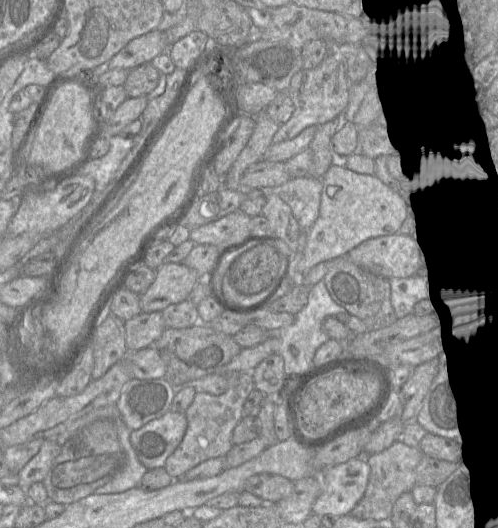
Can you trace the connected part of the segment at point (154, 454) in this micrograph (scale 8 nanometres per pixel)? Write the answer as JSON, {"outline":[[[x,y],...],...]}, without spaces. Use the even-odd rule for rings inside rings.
{"outline":[[[168,411],[161,417],[151,420],[130,434],[131,445],[139,461],[148,469],[164,467],[167,458],[181,443],[187,428],[185,413]]]}

